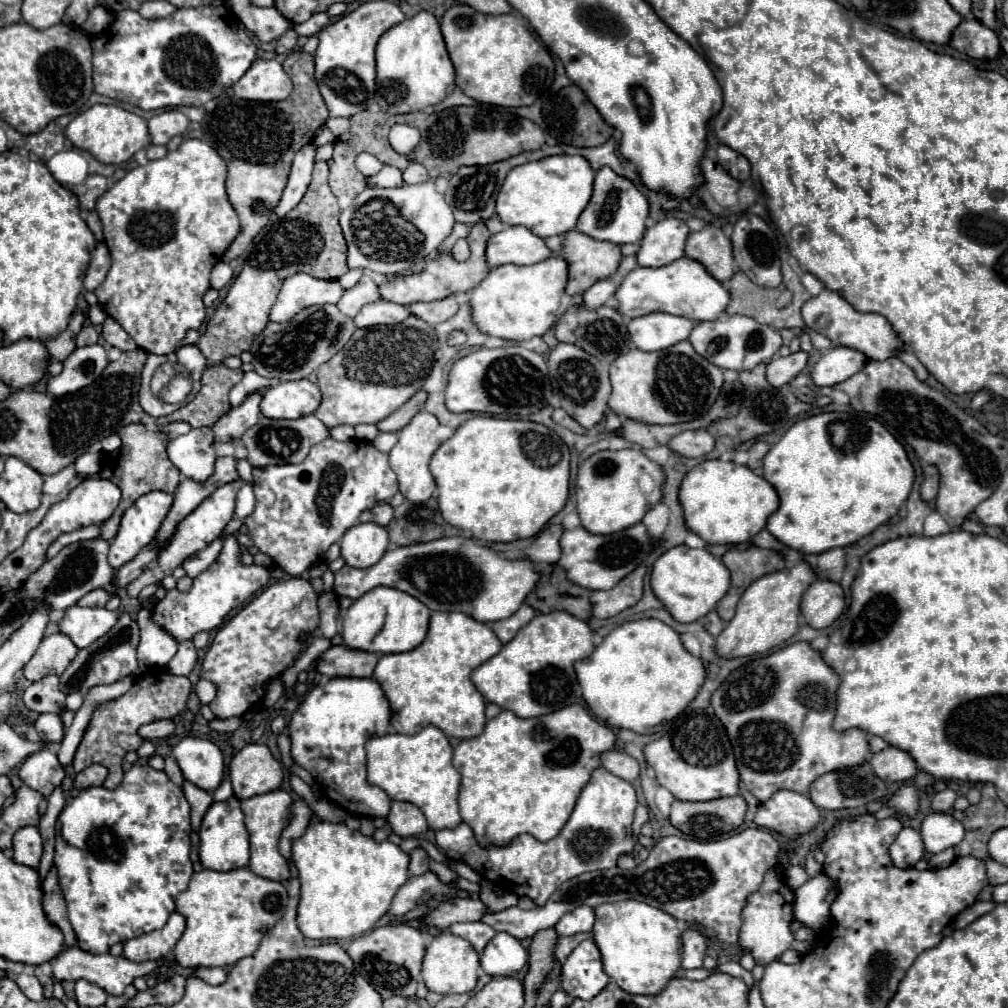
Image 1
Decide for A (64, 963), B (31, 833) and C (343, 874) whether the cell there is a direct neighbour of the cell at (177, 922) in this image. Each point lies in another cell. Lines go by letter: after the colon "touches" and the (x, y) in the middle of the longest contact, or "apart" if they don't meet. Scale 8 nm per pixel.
A: touches (142, 961)
B: apart
C: apart

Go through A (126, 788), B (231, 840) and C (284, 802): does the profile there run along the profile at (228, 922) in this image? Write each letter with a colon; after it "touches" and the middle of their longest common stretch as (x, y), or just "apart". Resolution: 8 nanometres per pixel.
A: touches (182, 891)
B: touches (225, 871)
C: touches (263, 877)

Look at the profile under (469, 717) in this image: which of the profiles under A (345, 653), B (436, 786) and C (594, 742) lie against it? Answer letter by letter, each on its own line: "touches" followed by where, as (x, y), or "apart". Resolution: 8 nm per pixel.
A: touches (375, 665)
B: touches (421, 730)
C: touches (476, 735)

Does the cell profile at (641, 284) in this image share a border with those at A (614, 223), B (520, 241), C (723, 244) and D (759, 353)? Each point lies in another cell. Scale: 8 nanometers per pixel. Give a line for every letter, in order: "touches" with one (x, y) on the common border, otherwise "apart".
A: apart
B: apart
C: touches (704, 268)
D: touches (710, 319)

